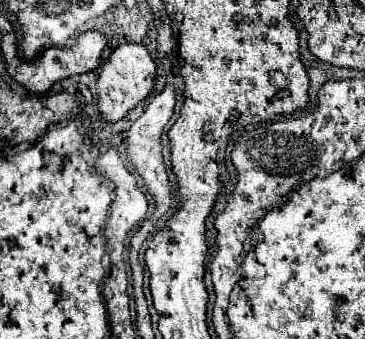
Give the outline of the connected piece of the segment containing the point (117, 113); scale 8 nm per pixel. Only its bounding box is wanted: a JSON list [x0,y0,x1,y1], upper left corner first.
[97,42,157,122]

